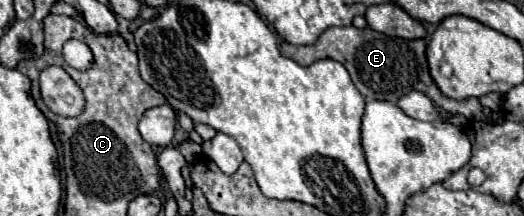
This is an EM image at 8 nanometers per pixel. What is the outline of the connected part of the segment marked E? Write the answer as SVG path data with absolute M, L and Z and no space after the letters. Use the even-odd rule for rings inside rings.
M354 26L344 28L328 28L320 40L312 46L290 46L284 42L280 46L280 52L300 66L310 66L316 60L332 58L344 64L344 68L350 72L356 88L360 90L366 100L388 100L398 102L402 96L406 96L410 90L424 92L434 104L444 108L446 112L460 112L470 120L488 120L496 122L494 116L486 118L482 112L482 106L478 98L466 98L466 100L452 100L446 98L438 86L434 84L430 72L428 72L428 60L426 60L426 40L402 40L402 38L390 38L386 34L380 34L372 28L358 30Z

